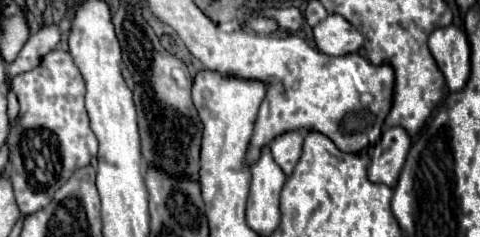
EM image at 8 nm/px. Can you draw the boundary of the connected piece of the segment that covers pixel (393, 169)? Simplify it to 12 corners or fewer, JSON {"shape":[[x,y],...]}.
{"shape":[[385,129],[371,149],[369,181],[395,187],[411,137]]}

